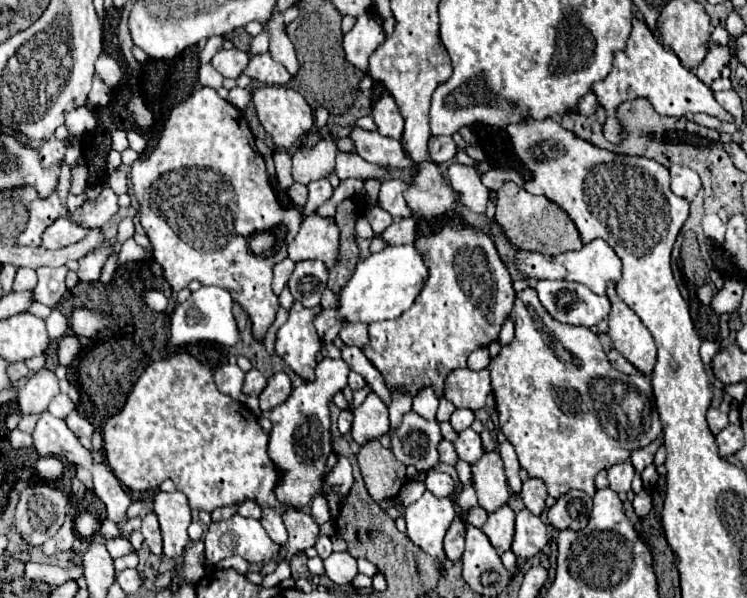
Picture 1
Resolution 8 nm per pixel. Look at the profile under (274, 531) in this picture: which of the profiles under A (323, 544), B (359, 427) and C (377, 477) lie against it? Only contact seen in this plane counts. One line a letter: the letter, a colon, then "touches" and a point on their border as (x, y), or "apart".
A: apart
B: apart
C: apart

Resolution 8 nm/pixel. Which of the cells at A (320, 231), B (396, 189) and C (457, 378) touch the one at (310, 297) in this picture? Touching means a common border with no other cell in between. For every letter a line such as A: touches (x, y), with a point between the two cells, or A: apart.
A: touches (314, 259)
B: apart
C: apart

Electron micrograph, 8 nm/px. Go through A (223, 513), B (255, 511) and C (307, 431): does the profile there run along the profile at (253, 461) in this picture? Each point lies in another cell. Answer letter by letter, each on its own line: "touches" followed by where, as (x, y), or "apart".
A: touches (224, 505)
B: touches (251, 499)
C: touches (274, 467)

